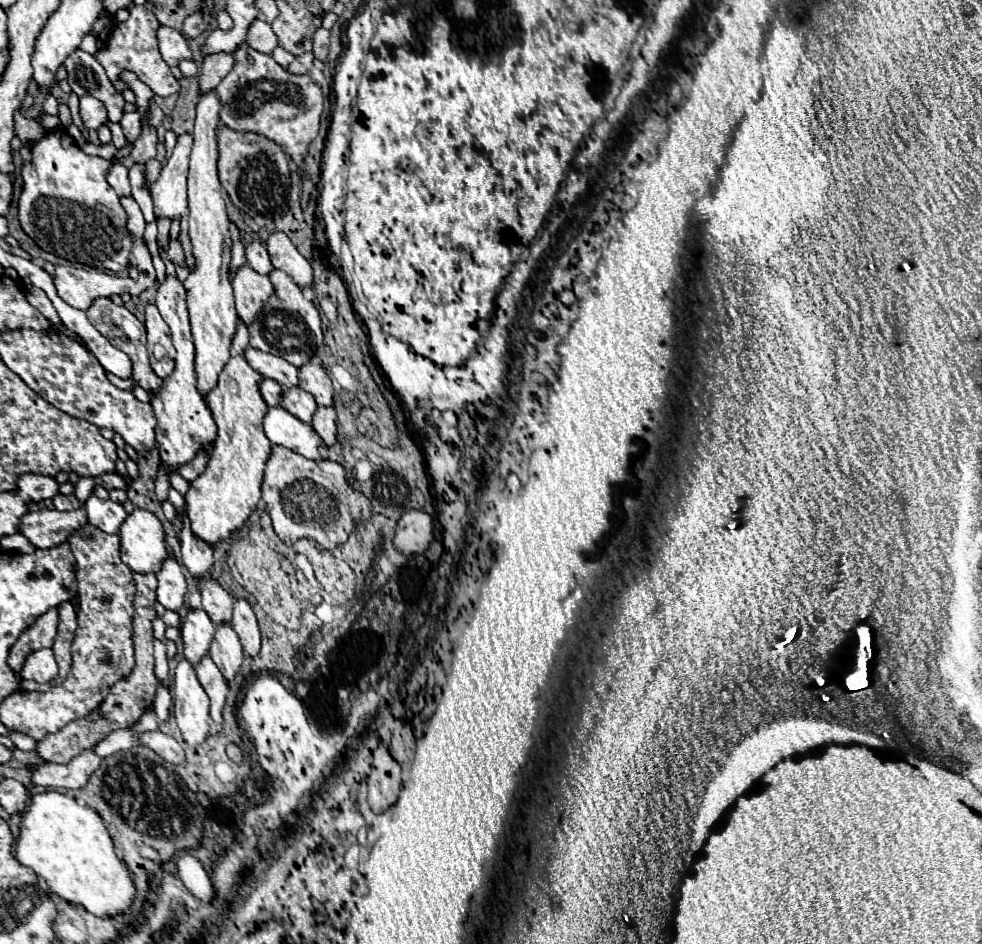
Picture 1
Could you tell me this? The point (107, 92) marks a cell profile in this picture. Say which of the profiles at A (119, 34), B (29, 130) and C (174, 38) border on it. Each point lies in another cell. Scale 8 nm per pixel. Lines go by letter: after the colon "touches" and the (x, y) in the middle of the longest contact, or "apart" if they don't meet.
A: touches (102, 68)
B: apart
C: apart

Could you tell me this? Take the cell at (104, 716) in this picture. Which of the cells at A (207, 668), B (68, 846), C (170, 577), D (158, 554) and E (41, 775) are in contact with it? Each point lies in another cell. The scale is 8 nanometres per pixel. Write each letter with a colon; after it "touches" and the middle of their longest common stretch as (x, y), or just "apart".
A: apart
B: apart
C: touches (156, 587)
D: touches (144, 573)
E: touches (69, 760)

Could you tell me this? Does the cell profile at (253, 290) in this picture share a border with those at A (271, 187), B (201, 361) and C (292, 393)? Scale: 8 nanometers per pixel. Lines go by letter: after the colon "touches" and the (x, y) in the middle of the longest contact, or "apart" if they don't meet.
A: apart
B: touches (235, 301)
C: apart

